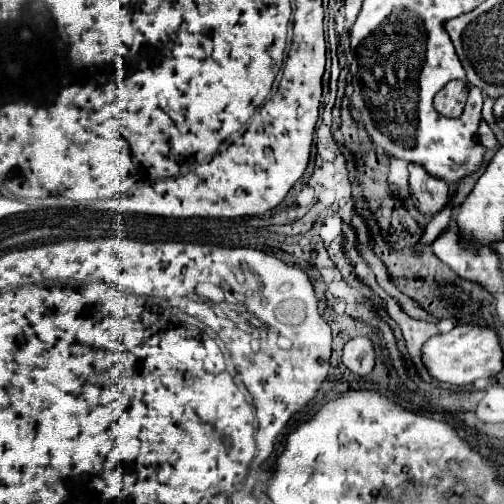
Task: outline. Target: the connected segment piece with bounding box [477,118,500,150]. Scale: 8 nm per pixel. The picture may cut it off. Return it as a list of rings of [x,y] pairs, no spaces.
[[[483,118],[481,120],[481,124],[479,125],[477,136],[479,138],[480,144],[484,147],[495,150],[500,148],[500,144],[497,141],[495,134],[493,133],[487,122],[483,120]]]

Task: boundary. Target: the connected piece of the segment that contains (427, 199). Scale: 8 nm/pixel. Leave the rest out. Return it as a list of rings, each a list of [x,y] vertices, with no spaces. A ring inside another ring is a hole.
[[[409,164],[409,184],[411,184],[411,196],[417,200],[417,210],[421,214],[439,214],[447,204],[451,196],[451,188],[441,182],[433,180],[423,168],[417,168],[415,164]]]

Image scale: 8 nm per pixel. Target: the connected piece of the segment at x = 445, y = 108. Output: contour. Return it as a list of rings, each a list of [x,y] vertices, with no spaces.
[[[453,80],[449,82],[443,90],[439,90],[435,94],[433,106],[439,114],[449,116],[449,118],[459,118],[463,108],[465,108],[465,100],[467,100],[468,87],[465,82]]]

